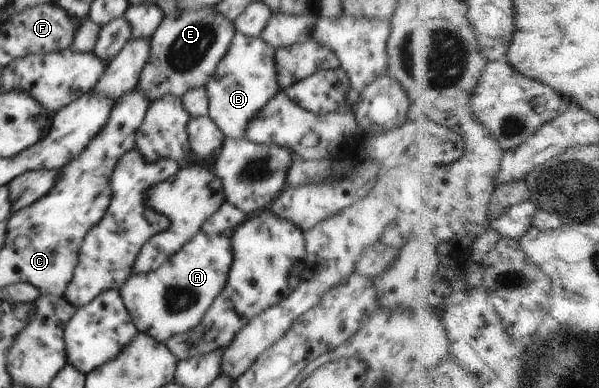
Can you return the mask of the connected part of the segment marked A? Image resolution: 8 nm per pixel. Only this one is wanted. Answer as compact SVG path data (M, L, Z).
M197 233L177 255L173 255L171 265L163 265L155 273L131 274L119 291L135 328L166 343L172 336L183 336L197 327L213 299L225 287L231 261L233 249L229 237Z

